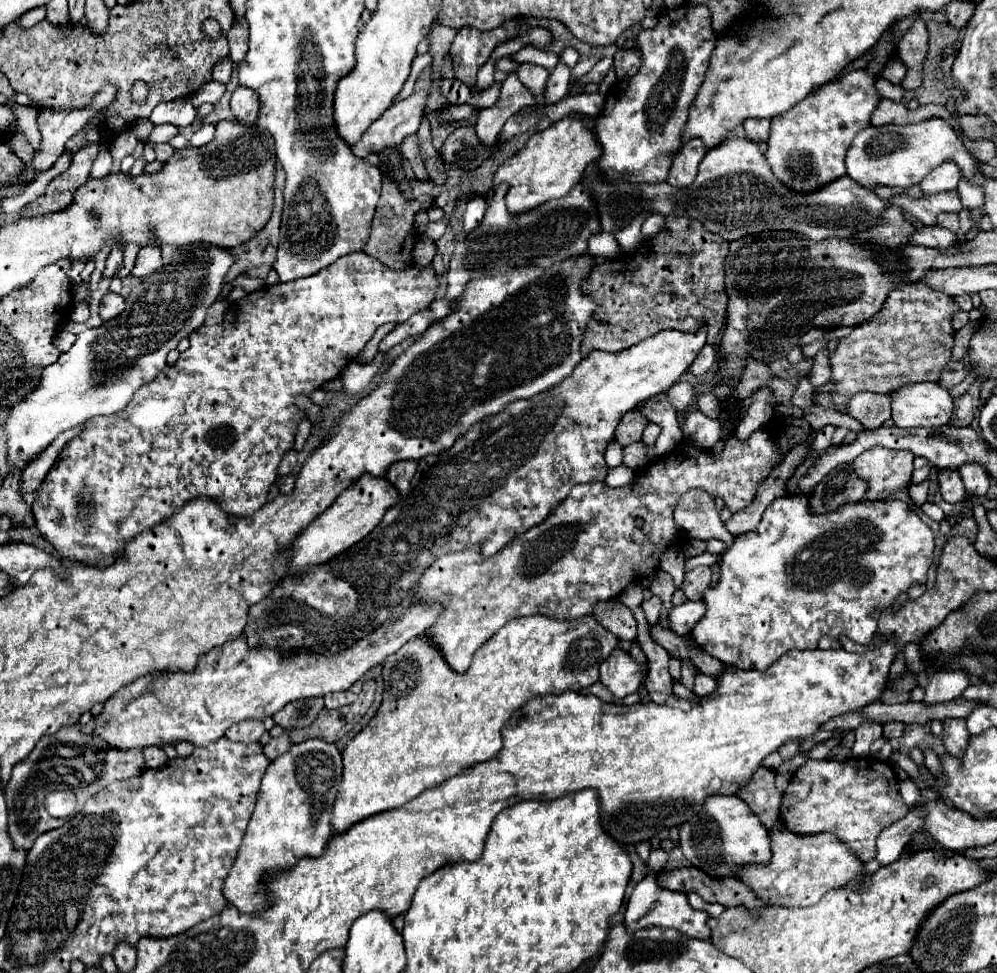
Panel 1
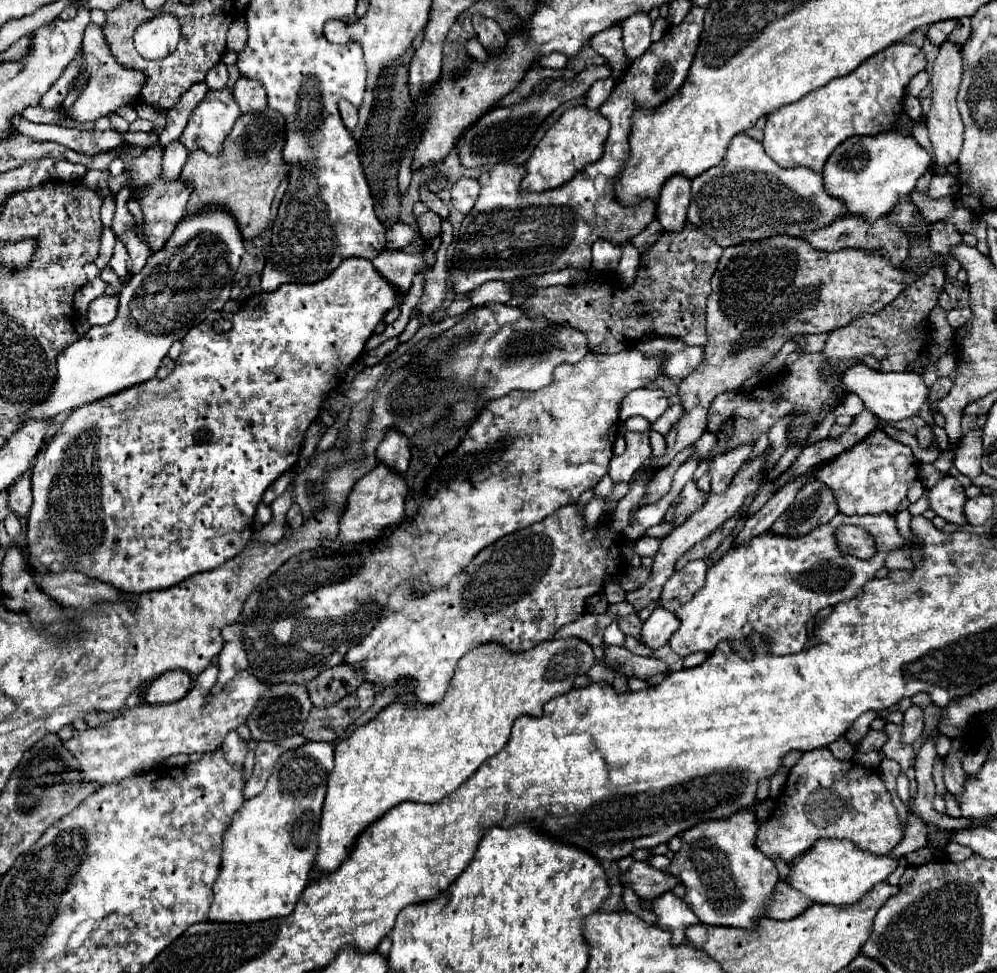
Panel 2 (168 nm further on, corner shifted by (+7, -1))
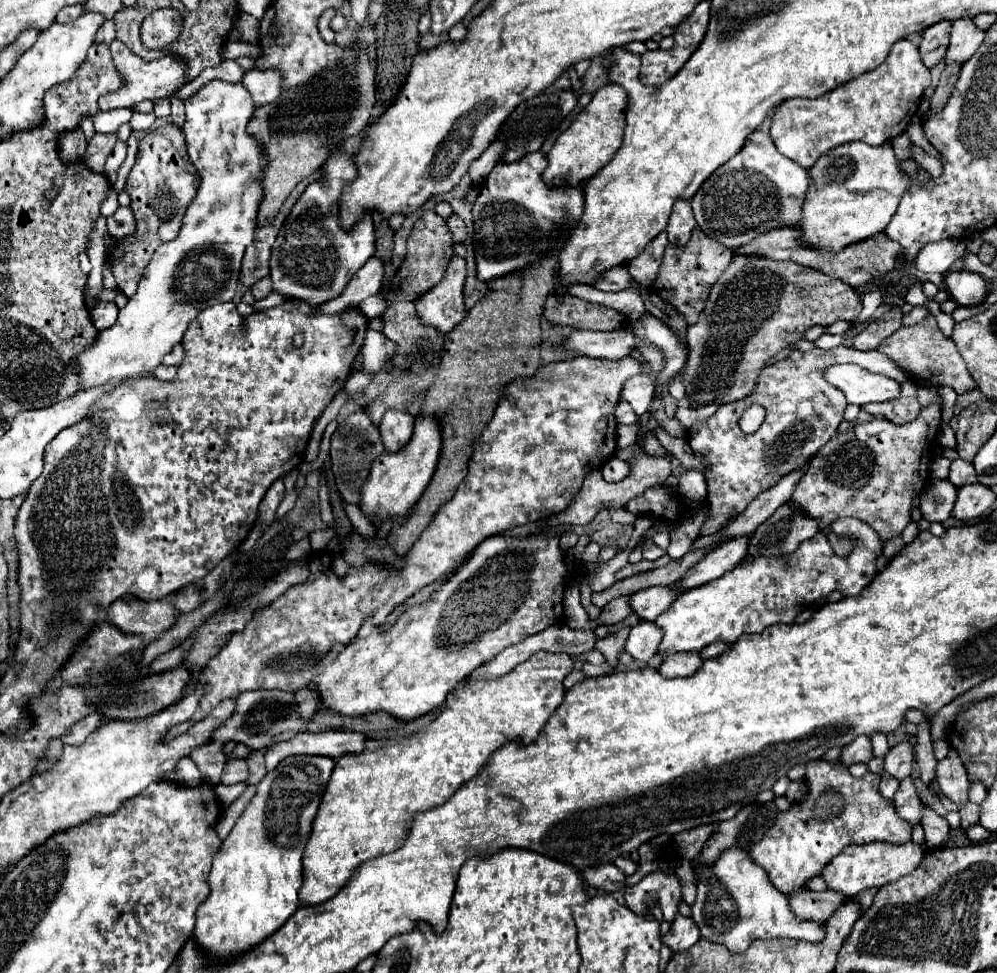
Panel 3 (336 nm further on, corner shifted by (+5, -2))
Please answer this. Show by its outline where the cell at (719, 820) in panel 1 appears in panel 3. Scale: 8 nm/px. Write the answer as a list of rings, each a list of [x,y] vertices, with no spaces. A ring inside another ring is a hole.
[[[728,847],[712,863],[694,863],[692,871],[698,879],[698,895],[690,905],[690,911],[702,937],[714,943],[722,943],[736,953],[744,951],[752,939],[792,937],[812,943],[822,939],[822,923],[794,919],[786,897],[778,893],[766,871],[754,863],[746,849]]]

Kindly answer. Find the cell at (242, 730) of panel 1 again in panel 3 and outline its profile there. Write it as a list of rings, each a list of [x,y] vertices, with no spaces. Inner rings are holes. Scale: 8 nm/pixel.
[[[228,759],[222,773],[222,783],[232,785],[248,779],[248,763],[246,759]]]

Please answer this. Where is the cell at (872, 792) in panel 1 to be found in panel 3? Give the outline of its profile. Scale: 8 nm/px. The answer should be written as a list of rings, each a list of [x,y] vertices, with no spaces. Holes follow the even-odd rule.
[[[814,759],[814,761],[806,763],[806,785],[808,785],[806,799],[800,803],[794,803],[788,811],[782,811],[776,817],[770,831],[758,843],[754,843],[754,847],[750,847],[752,859],[758,865],[762,865],[762,869],[768,873],[770,881],[774,883],[774,887],[778,891],[790,893],[790,891],[800,889],[804,885],[804,881],[808,881],[814,875],[820,875],[822,867],[830,859],[834,859],[846,845],[872,843],[872,841],[902,845],[902,843],[910,841],[912,825],[896,813],[894,801],[880,795],[878,783],[880,783],[880,775],[870,773],[870,771],[860,779],[852,777],[848,767],[844,767],[842,761],[830,763],[826,759]]]

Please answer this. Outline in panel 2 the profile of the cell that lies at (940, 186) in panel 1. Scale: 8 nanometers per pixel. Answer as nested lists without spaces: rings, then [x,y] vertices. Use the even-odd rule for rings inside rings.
[[[946,40],[942,46],[940,46],[940,52],[938,52],[938,58],[932,66],[932,106],[930,106],[930,112],[928,112],[928,136],[930,136],[930,142],[932,142],[932,148],[936,152],[936,158],[942,166],[948,166],[952,162],[956,162],[956,156],[962,148],[962,120],[960,120],[960,112],[956,108],[956,94],[958,94],[958,86],[960,86],[960,80],[962,80],[962,44],[956,44],[956,42],[950,42]]]

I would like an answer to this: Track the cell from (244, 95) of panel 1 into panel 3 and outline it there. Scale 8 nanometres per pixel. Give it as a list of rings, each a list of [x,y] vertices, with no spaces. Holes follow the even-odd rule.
[[[258,69],[246,71],[242,85],[250,93],[256,107],[266,105],[278,99],[280,95],[280,79],[276,71],[258,71]]]

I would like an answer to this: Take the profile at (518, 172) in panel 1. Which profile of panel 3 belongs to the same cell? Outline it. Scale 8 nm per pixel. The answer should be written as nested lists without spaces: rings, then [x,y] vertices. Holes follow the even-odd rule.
[[[612,83],[600,87],[594,93],[592,101],[586,105],[586,109],[582,109],[574,117],[570,127],[552,145],[550,153],[546,155],[548,167],[542,173],[542,181],[548,185],[554,179],[564,179],[568,185],[580,185],[588,181],[602,165],[610,163],[610,159],[622,145],[626,125],[624,111],[626,111],[626,91]]]

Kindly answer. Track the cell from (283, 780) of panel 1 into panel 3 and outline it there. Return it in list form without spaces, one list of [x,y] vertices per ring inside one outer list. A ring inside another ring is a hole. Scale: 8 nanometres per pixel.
[[[324,755],[290,757],[286,763],[282,761],[274,771],[266,773],[266,777],[260,781],[254,799],[238,817],[212,861],[208,875],[210,899],[206,899],[206,903],[202,903],[198,909],[198,925],[194,927],[194,939],[198,939],[198,945],[204,951],[210,947],[210,951],[218,951],[218,955],[238,955],[238,951],[246,951],[246,947],[254,947],[254,943],[260,943],[266,939],[266,935],[278,931],[278,927],[282,927],[282,923],[294,915],[300,903],[298,891],[302,887],[304,847],[310,839],[312,823],[332,769],[334,761]]]

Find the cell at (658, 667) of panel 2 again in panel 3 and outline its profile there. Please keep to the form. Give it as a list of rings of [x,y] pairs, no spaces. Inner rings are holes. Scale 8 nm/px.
[[[674,653],[668,659],[664,659],[658,667],[658,673],[672,679],[672,677],[688,677],[696,673],[696,669],[702,665],[700,653]]]

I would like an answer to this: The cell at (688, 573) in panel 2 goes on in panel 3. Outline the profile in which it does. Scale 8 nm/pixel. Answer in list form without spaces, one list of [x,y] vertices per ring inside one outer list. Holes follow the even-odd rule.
[[[672,585],[664,587],[648,587],[632,595],[632,609],[638,613],[644,621],[656,621],[658,615],[668,611],[674,601],[680,597],[680,593]]]

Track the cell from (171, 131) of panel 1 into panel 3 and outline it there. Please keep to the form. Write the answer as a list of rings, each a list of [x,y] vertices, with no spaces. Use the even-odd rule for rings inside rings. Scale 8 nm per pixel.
[[[96,133],[96,135],[88,141],[86,153],[82,155],[82,163],[84,163],[86,167],[90,167],[90,171],[94,171],[94,173],[102,173],[102,171],[104,171],[106,157],[110,155],[114,143],[116,143],[116,135]]]

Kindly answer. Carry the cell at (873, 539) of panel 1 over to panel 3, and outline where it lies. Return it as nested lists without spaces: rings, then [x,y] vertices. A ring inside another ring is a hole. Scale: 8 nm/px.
[[[854,517],[836,519],[830,525],[830,531],[856,539],[854,549],[846,559],[840,559],[830,551],[828,537],[820,531],[790,555],[746,557],[726,575],[682,593],[674,607],[656,619],[656,625],[664,629],[664,639],[658,647],[662,659],[672,653],[700,651],[714,641],[734,643],[742,633],[762,633],[776,623],[792,625],[804,607],[834,591],[842,593],[842,597],[860,595],[876,575],[876,559],[882,555],[884,545],[882,537]]]

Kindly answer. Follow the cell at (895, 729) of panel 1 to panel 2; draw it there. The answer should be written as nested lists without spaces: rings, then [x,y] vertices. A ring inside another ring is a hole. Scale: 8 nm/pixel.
[[[868,730],[868,734],[862,738],[862,742],[858,744],[858,752],[870,752],[870,750],[880,750],[882,748],[882,744],[886,742],[886,732],[884,730],[880,730],[880,732],[876,732],[876,730]]]

